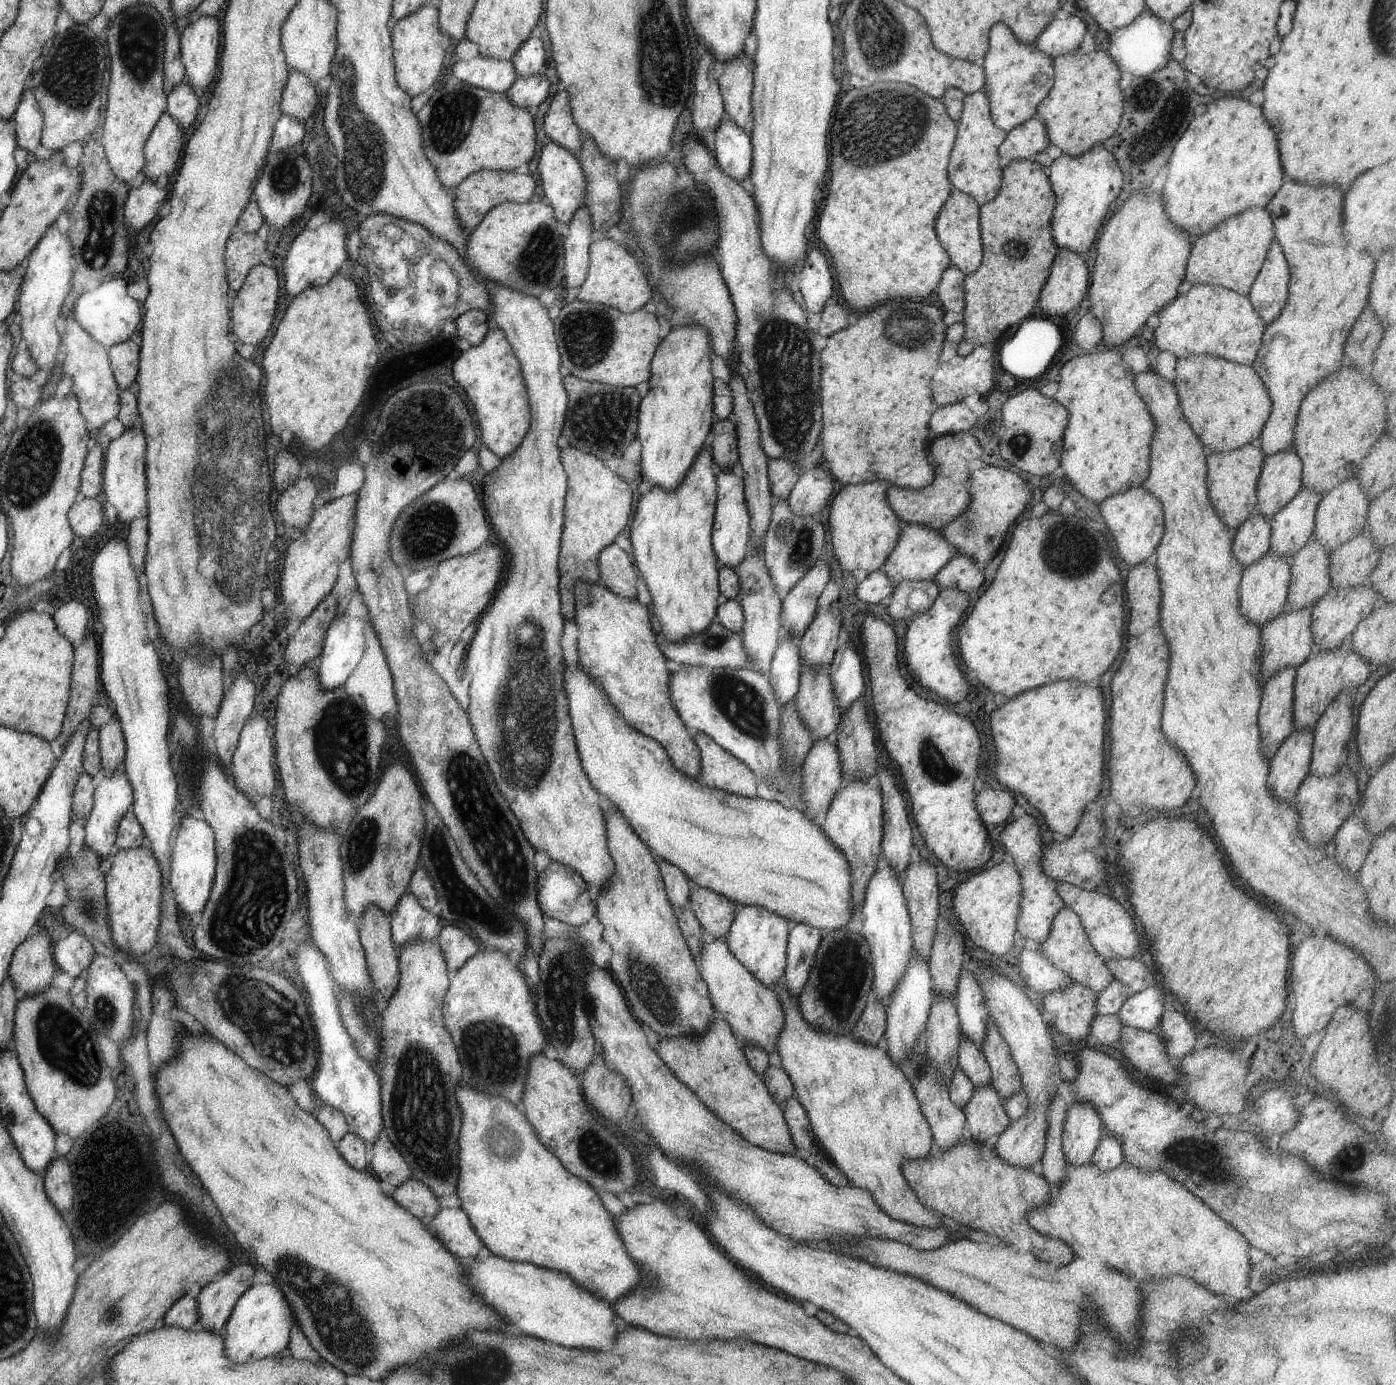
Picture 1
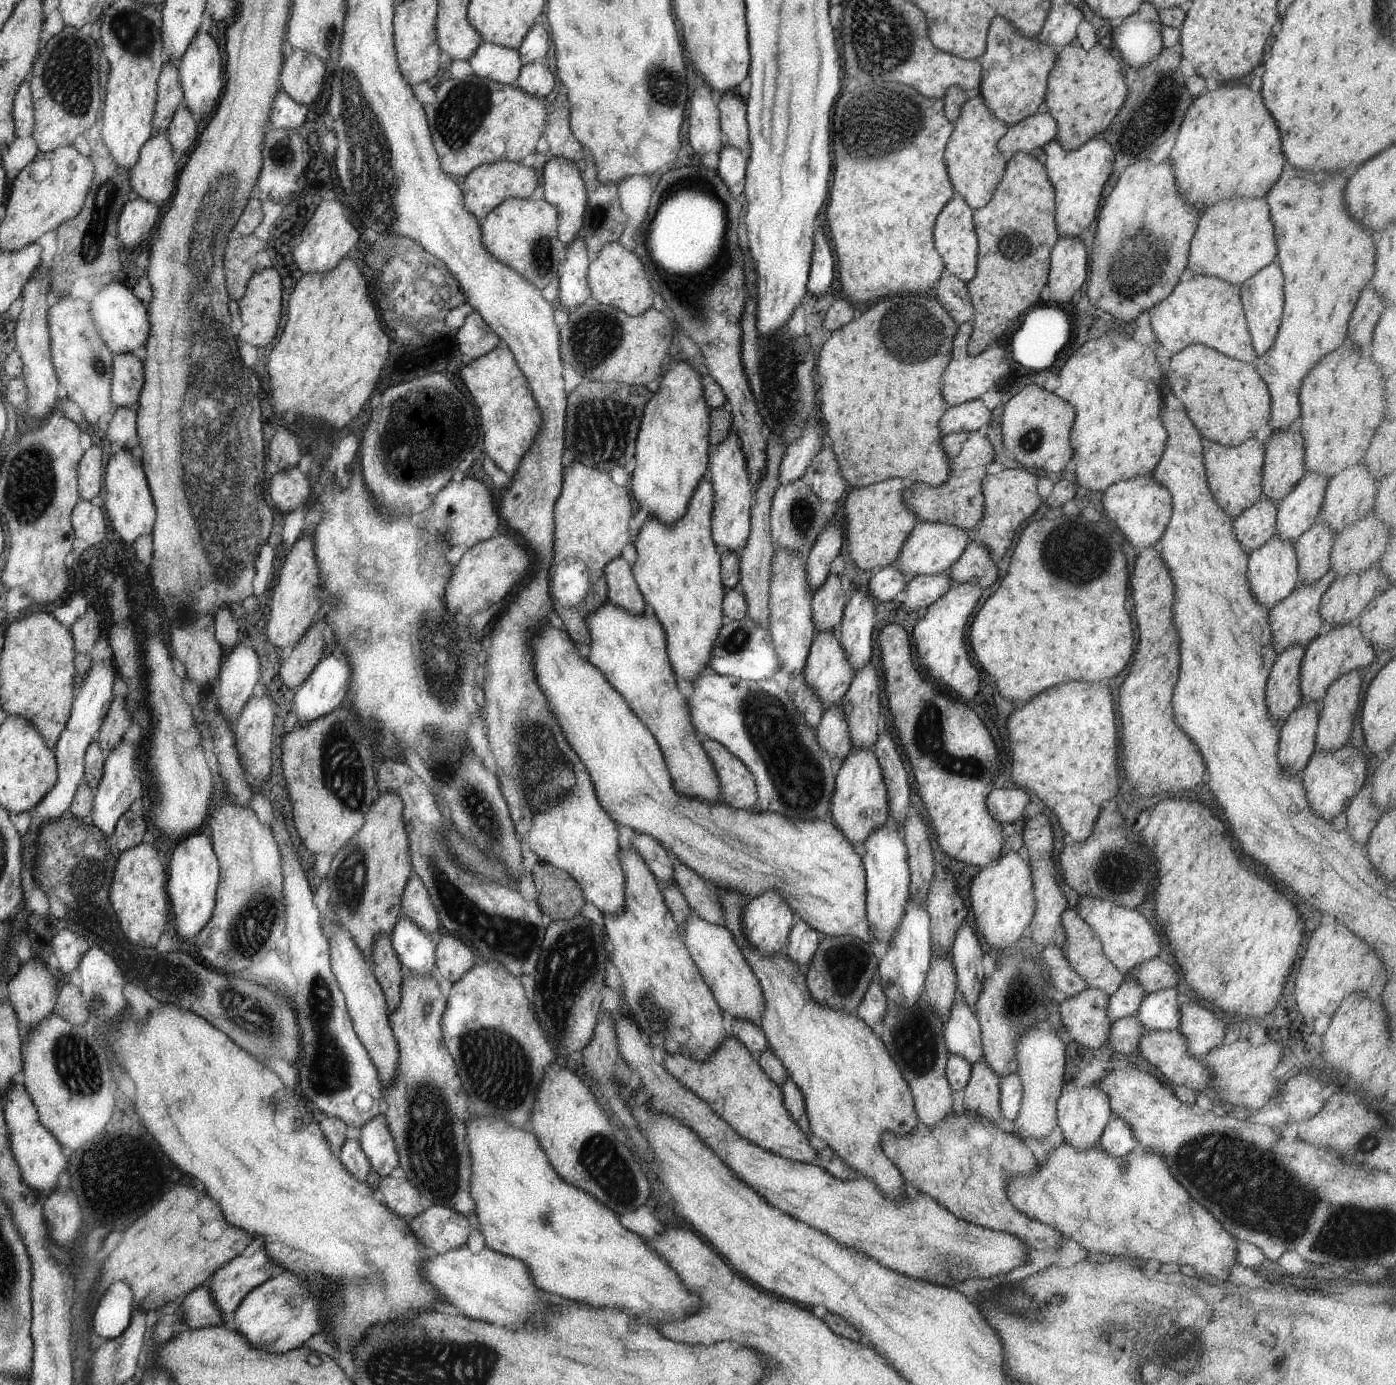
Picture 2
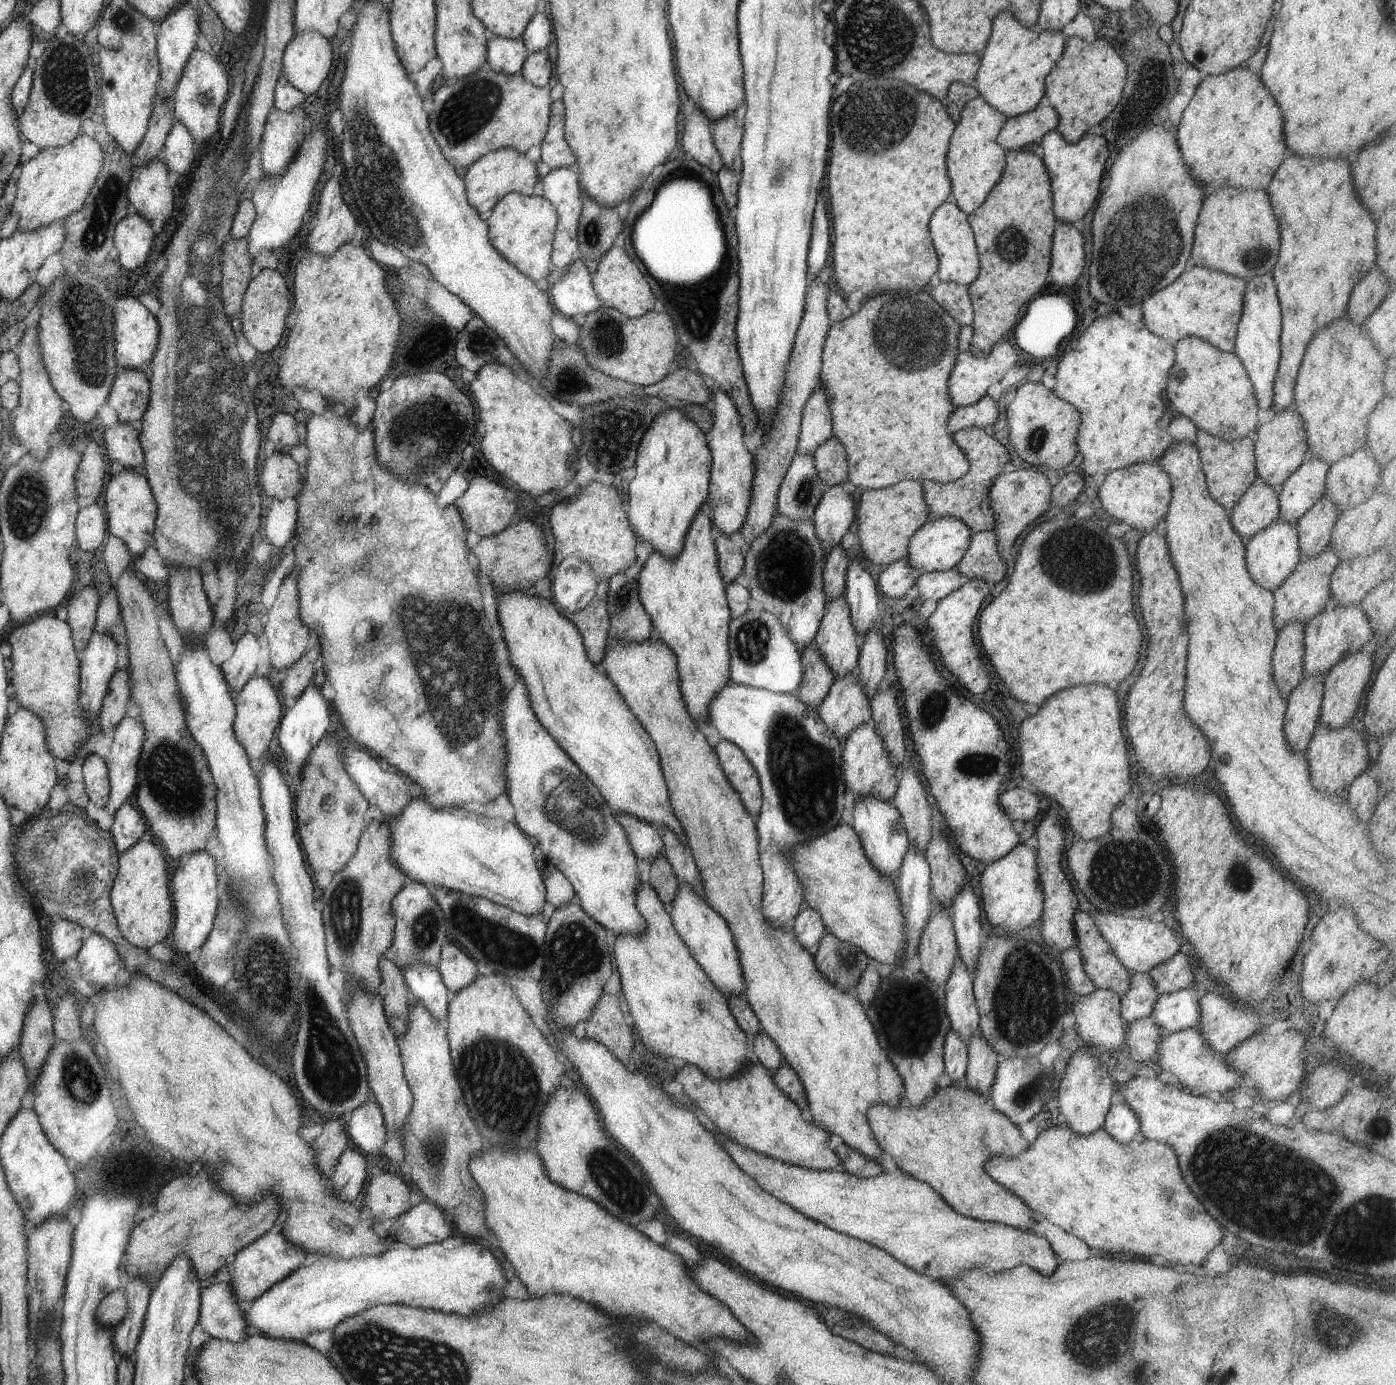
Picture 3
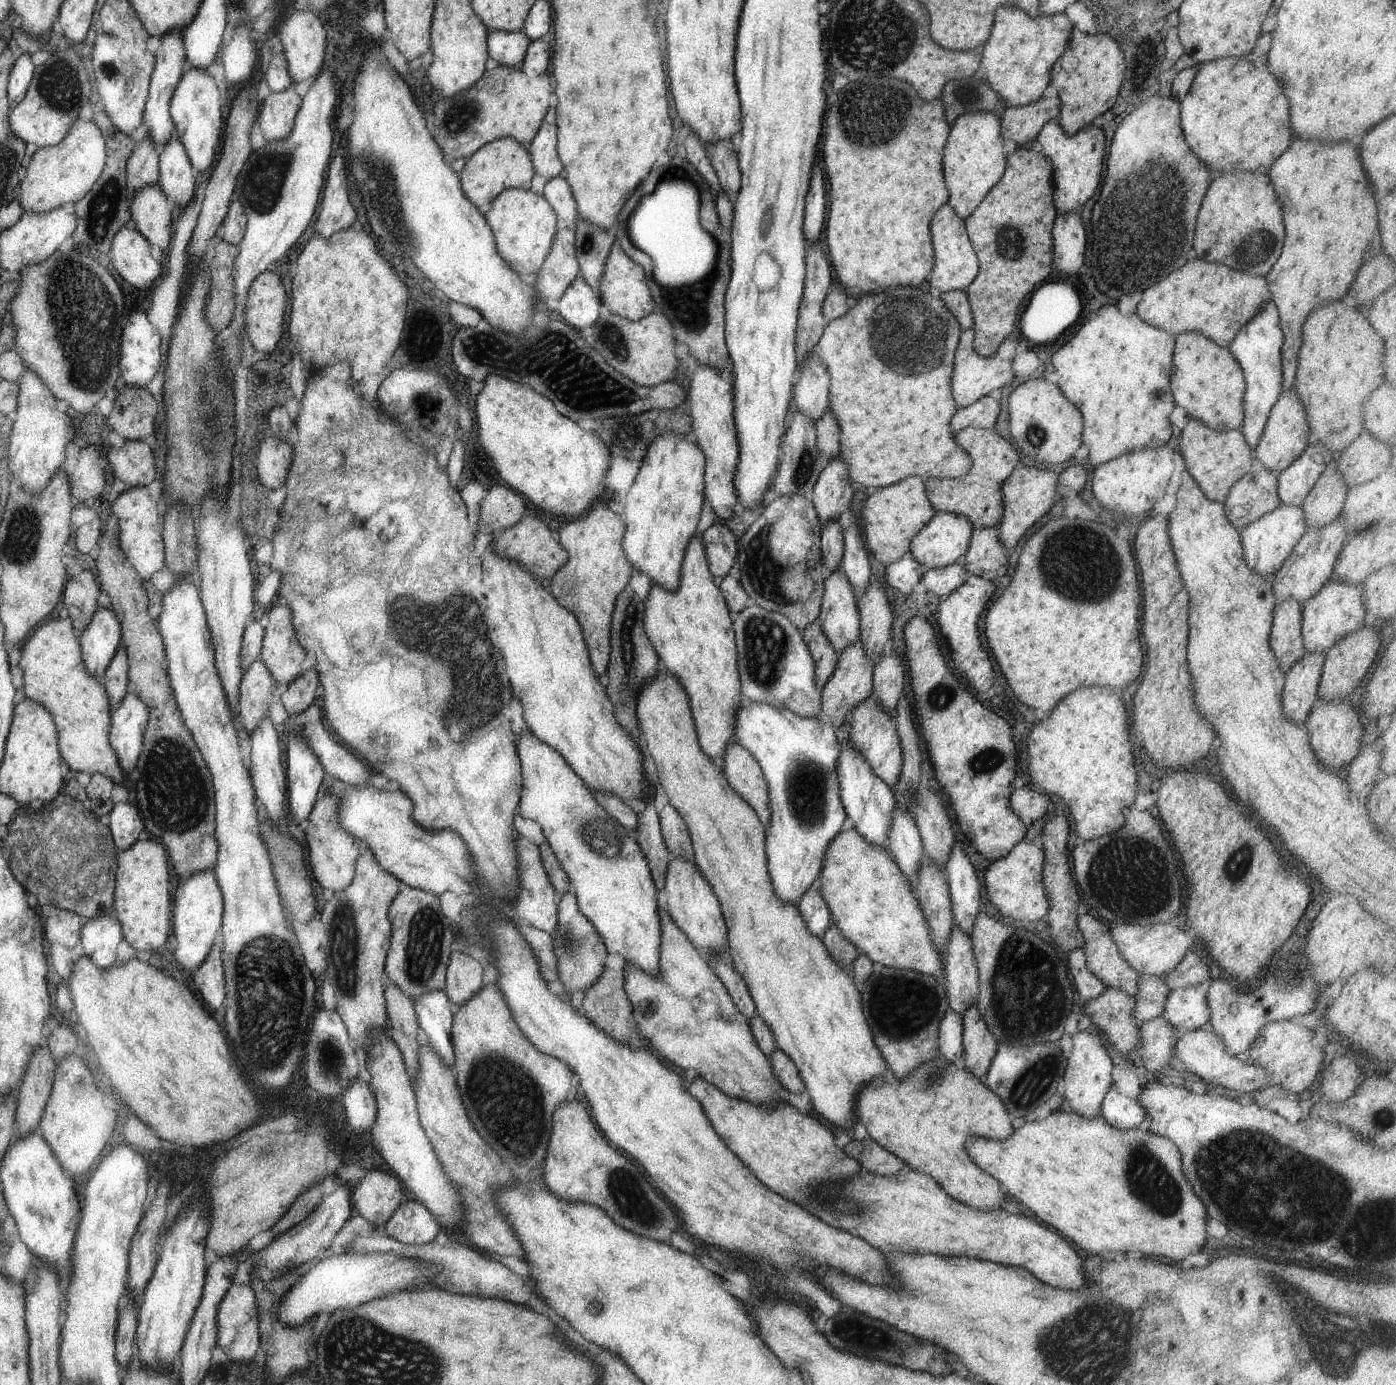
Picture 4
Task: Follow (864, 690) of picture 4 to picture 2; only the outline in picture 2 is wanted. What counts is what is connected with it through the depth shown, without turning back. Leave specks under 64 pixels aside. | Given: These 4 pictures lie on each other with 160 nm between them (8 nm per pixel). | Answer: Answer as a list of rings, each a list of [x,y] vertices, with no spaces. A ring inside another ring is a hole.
[[[839,704],[824,710],[820,724],[816,728],[816,736],[820,748],[828,752],[828,756],[844,761],[844,758],[850,754],[853,748],[852,736]]]

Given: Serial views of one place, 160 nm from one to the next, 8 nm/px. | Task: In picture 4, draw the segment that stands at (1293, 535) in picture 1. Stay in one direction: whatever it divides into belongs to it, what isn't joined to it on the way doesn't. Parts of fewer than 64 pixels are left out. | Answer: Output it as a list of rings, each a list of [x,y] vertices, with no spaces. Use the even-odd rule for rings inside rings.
[[[1312,441],[1298,460],[1277,478],[1277,495],[1281,504],[1300,507],[1334,457],[1322,443]]]

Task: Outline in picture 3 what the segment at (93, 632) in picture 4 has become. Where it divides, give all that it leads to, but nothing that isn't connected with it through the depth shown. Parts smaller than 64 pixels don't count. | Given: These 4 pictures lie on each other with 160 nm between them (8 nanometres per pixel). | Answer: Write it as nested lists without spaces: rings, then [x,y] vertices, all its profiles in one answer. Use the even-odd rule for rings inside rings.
[[[94,632],[81,655],[81,704],[97,720],[109,693],[109,684],[116,675],[116,642],[106,632]]]

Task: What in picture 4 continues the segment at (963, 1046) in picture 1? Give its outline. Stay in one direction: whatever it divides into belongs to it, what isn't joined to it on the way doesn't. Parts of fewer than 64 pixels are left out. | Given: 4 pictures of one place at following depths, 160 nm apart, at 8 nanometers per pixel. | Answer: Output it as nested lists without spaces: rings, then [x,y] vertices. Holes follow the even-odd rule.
[[[956,926],[947,944],[943,968],[946,971],[945,991],[949,1008],[963,1018],[968,1008],[977,1004],[979,970],[971,937]]]

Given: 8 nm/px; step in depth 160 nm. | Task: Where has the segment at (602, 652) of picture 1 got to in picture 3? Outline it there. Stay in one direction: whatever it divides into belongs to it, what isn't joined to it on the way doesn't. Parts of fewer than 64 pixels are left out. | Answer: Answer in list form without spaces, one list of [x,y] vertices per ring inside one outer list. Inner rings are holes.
[[[624,572],[614,574],[609,581],[607,610],[610,622],[610,640],[601,666],[607,671],[607,678],[623,697],[630,712],[655,744],[659,754],[669,800],[677,820],[680,822],[688,846],[695,857],[703,880],[706,902],[726,920],[732,932],[738,952],[742,976],[743,996],[750,1004],[763,1032],[778,1046],[783,1061],[790,1064],[802,1082],[812,1121],[831,1134],[837,1134],[850,1148],[862,1152],[866,1158],[879,1162],[882,1158],[872,1130],[868,1124],[868,1110],[872,1104],[900,1103],[902,1078],[878,1044],[878,1036],[866,1016],[863,1005],[853,993],[836,990],[834,984],[826,982],[816,962],[810,956],[792,929],[772,926],[762,916],[764,876],[760,865],[759,839],[756,822],[742,804],[738,792],[729,784],[722,771],[716,752],[710,747],[702,732],[688,713],[682,692],[680,676],[674,652],[655,637],[650,616],[642,607],[638,595],[638,584]]]

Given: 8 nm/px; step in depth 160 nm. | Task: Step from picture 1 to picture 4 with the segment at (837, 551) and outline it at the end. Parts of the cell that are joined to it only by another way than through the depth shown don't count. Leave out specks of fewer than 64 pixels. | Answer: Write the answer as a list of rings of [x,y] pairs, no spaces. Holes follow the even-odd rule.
[[[910,477],[884,488],[878,487],[870,491],[860,512],[864,522],[865,547],[878,562],[886,566],[895,563],[909,551],[911,540],[936,513],[928,500],[925,480],[920,477]]]

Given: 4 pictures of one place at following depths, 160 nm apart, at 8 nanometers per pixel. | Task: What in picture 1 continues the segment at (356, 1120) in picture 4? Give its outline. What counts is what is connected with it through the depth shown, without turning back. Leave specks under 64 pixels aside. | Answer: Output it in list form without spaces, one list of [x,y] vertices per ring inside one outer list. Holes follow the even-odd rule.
[[[384,1133],[373,1144],[372,1154],[374,1156],[370,1160],[370,1168],[376,1176],[381,1177],[383,1183],[388,1182],[393,1189],[413,1178],[413,1168]]]

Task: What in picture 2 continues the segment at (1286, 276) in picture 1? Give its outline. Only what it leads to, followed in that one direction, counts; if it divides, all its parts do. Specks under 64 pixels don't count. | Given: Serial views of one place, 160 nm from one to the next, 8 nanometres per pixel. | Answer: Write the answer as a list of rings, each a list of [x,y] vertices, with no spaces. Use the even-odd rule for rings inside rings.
[[[1272,262],[1270,266],[1262,268],[1240,287],[1241,302],[1246,324],[1248,324],[1248,332],[1250,332],[1250,344],[1254,346],[1256,358],[1266,356],[1266,352],[1270,352],[1270,348],[1272,348],[1278,335],[1284,307],[1284,286],[1282,284],[1284,284],[1282,270],[1280,270],[1278,262]]]

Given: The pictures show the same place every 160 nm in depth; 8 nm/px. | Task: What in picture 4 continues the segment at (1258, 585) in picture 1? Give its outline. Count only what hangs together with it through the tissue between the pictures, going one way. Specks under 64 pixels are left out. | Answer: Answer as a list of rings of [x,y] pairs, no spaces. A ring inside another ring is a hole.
[[[1280,504],[1278,508],[1240,531],[1244,560],[1254,572],[1268,580],[1272,579],[1307,531],[1305,514],[1301,507]]]

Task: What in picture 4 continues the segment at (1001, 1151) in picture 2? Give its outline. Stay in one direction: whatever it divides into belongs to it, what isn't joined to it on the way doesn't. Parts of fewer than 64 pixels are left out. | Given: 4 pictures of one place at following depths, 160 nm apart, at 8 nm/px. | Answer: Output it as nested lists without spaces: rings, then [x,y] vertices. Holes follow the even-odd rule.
[[[942,1056],[921,1064],[907,1077],[898,1080],[899,1083],[893,1086],[891,1083],[878,1080],[859,1092],[855,1104],[856,1114],[858,1120],[863,1122],[869,1138],[903,1160],[911,1169],[935,1178],[944,1192],[954,1200],[973,1209],[1000,1209],[1000,1204],[1004,1202],[1006,1195],[1000,1183],[978,1168],[966,1150],[968,1137],[986,1137],[1003,1141],[1015,1131],[1010,1121],[1011,1114],[999,1096],[968,1069],[958,1069],[955,1064],[946,1062]]]

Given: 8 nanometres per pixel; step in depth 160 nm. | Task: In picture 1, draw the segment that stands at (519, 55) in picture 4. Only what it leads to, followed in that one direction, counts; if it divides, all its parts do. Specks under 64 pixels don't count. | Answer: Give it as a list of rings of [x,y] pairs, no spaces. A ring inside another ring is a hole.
[[[480,55],[470,60],[456,61],[452,66],[452,74],[460,82],[491,93],[506,94],[517,80],[517,72],[512,61]]]

